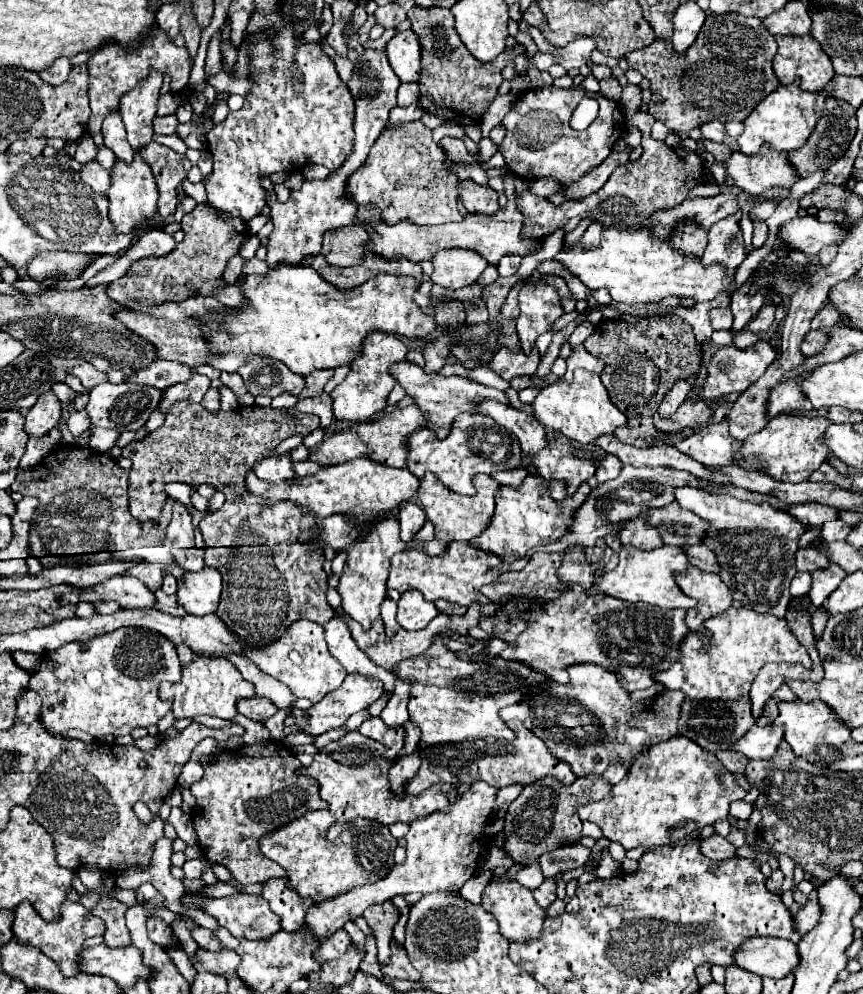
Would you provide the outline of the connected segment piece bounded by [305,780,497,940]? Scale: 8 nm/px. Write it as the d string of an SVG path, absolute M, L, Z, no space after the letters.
M477 780L469 786L469 790L457 794L455 802L449 806L447 812L439 810L429 816L413 820L405 836L407 840L405 862L395 864L391 872L375 884L367 884L361 888L355 888L353 892L335 896L333 900L313 904L305 914L307 928L317 936L317 940L325 940L337 928L341 928L347 920L355 920L363 916L363 912L369 906L383 904L391 900L393 896L409 894L409 892L419 892L419 894L457 892L477 870L477 860L483 852L483 830L491 822L495 796L497 796L495 786Z

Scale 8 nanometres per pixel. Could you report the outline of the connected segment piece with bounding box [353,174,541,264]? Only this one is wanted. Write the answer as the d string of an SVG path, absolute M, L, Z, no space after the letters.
M504 175L504 193L507 197L507 206L499 208L495 214L485 216L485 214L469 214L463 222L447 222L447 224L439 224L439 226L419 226L413 224L409 220L403 220L399 224L385 224L381 220L381 210L373 204L367 206L359 206L357 214L353 218L353 224L365 224L367 226L367 234L369 234L369 242L365 244L367 250L385 256L389 260L393 260L393 256L403 256L411 262L423 262L423 260L431 260L435 256L435 252L445 250L445 248L465 248L465 250L473 250L477 254L481 254L489 264L497 264L501 256L505 254L533 254L535 250L539 250L541 242L529 240L521 236L521 214L516 208L516 191L513 180L509 175Z

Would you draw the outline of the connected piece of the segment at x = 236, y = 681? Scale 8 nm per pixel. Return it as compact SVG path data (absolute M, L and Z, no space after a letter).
M193 656L189 666L181 666L181 680L171 686L173 694L173 716L175 718L193 718L199 714L217 716L229 720L237 714L237 698L253 698L255 688L247 680L243 680L241 672L225 658L207 658L207 656Z

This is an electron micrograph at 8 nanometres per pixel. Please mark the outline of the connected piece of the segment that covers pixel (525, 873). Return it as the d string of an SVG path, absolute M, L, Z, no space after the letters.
M531 862L527 868L523 868L521 872L517 872L515 880L519 880L525 888L529 890L535 890L541 882L543 882L543 874L541 874L541 868L539 868L539 862Z

